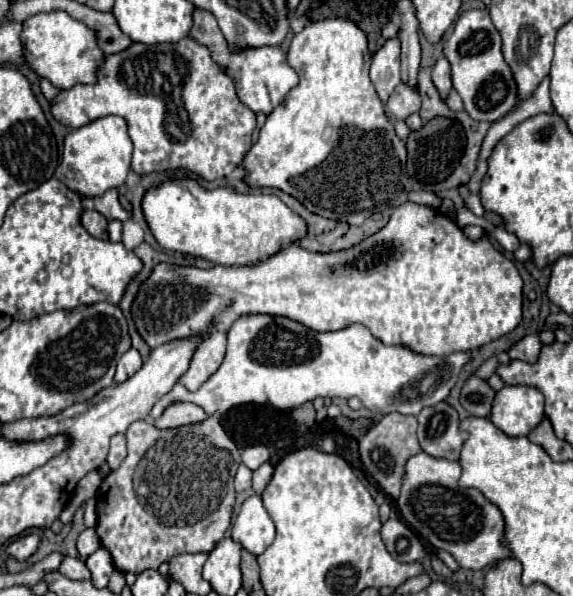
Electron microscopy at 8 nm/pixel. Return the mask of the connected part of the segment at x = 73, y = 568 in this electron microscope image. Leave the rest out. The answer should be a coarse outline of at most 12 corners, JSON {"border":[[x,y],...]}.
{"border":[[63,558],[59,572],[71,580],[89,580],[89,568],[79,558]]}

